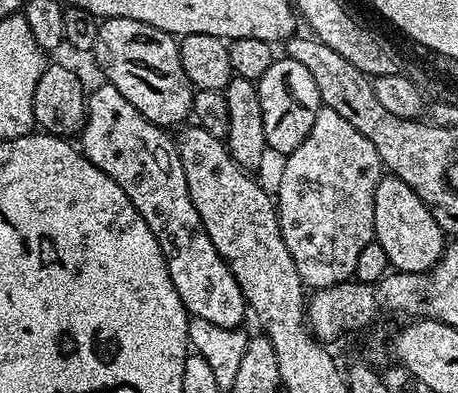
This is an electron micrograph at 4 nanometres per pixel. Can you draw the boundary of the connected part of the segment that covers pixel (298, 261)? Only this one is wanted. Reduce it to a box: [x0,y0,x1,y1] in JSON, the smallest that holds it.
[275,106,383,290]

